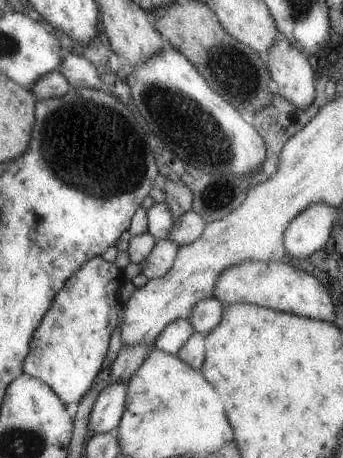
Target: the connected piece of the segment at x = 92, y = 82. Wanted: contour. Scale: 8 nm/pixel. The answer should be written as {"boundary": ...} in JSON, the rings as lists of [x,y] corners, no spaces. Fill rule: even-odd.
{"boundary":[[[64,53],[57,72],[67,79],[71,88],[87,87],[87,89],[99,90],[97,85],[101,85],[100,77],[93,63],[77,55]]]}

